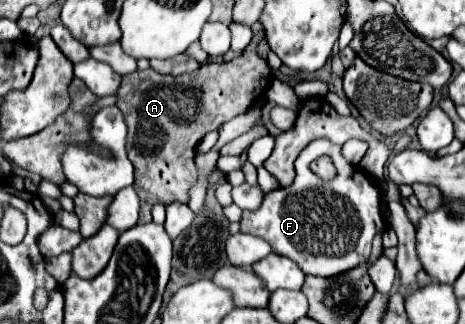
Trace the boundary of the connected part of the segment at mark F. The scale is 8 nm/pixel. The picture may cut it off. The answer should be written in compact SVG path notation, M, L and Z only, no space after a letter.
M339 146L329 148L329 156L337 168L335 180L295 180L289 188L265 194L263 204L257 210L245 210L241 218L241 232L261 236L275 254L291 258L305 274L323 278L365 264L373 236L385 228L379 190L363 188L363 172L341 156Z

